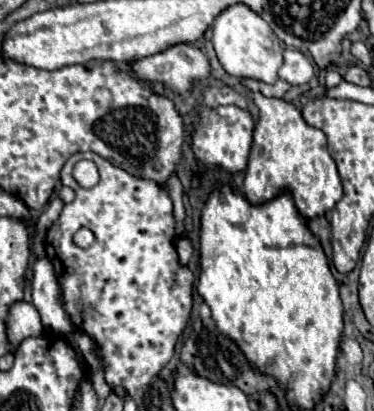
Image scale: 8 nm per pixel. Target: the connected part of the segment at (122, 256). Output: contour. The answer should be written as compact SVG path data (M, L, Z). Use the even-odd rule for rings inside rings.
M97 153L71 155L63 165L61 183L75 191L75 199L63 207L61 217L47 231L45 251L59 277L65 311L79 331L95 339L99 357L105 363L105 379L113 385L121 385L129 395L133 395L139 387L147 385L151 377L163 369L163 365L169 363L175 351L175 341L185 329L191 313L193 273L187 267L181 267L177 261L177 251L173 245L175 221L169 193L153 181L129 175ZM79 159L93 159L99 167L101 179L91 189L81 189L71 175L71 169ZM81 227L91 229L95 235L95 243L89 249L81 249L71 241Z

